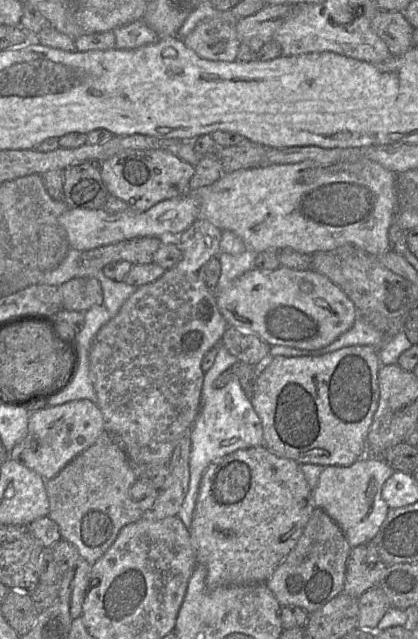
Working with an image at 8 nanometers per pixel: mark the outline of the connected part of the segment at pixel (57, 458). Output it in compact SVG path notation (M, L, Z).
M87 399L35 411L29 417L28 436L36 439L37 448L24 448L20 456L21 462L46 481L50 480L75 457L91 447L104 431L105 423L99 407Z

